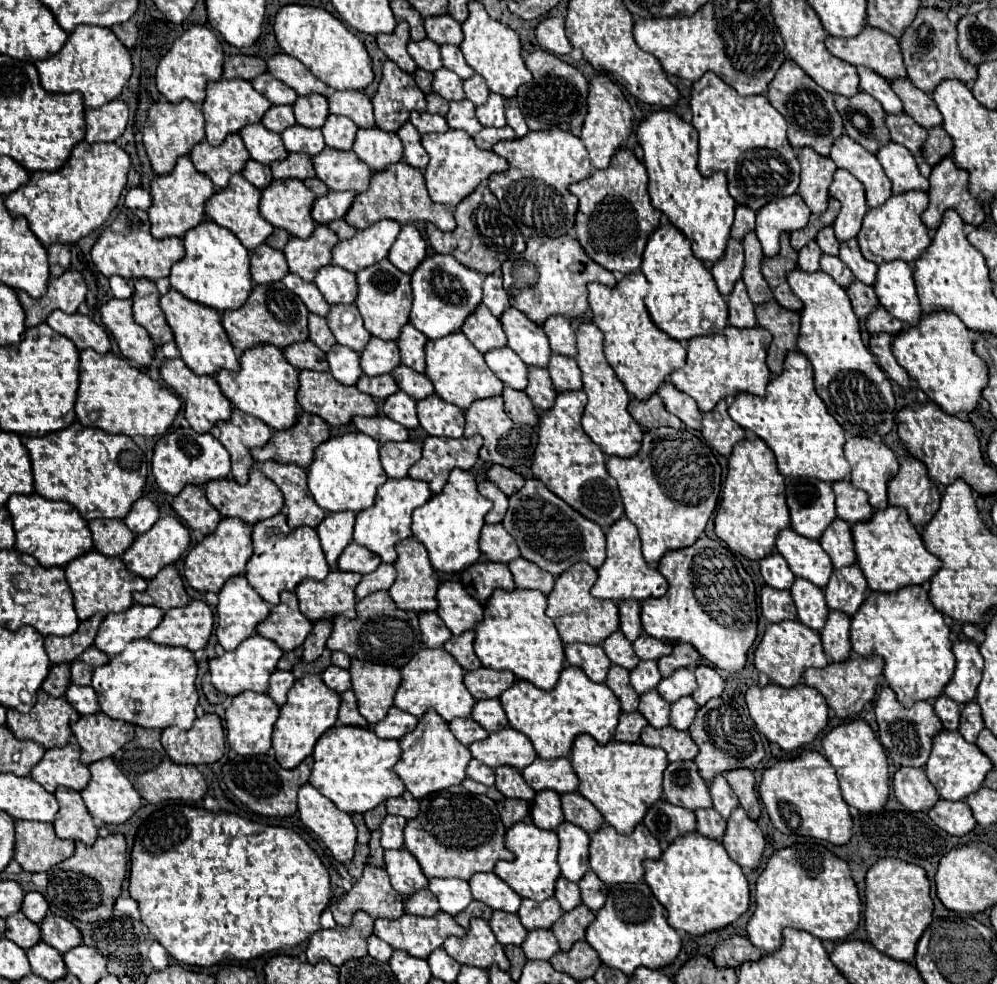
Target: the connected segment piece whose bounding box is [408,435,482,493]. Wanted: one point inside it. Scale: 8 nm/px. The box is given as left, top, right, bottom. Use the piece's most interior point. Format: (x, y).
(440, 455)

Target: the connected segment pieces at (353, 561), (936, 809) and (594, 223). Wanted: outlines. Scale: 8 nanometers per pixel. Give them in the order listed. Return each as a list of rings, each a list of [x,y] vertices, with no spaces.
[[[350,543],[342,557],[338,559],[338,569],[342,571],[354,571],[354,573],[360,573],[360,575],[366,575],[366,573],[372,573],[382,561],[378,559],[378,555],[374,555],[372,551],[368,551],[366,547],[358,545],[358,543]]]
[[[940,799],[930,811],[930,819],[950,835],[962,837],[974,829],[974,815],[964,801],[944,801]]]
[[[618,149],[608,169],[596,169],[588,179],[570,185],[570,191],[580,199],[576,239],[584,251],[608,271],[622,275],[638,271],[646,241],[660,225],[662,213],[650,203],[646,167],[636,155],[630,149]]]

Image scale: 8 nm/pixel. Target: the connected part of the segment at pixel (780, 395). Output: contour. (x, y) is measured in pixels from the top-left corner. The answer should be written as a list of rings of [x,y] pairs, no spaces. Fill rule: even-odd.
[[[788,353],[784,371],[770,381],[766,397],[740,393],[734,397],[728,413],[742,429],[752,431],[774,451],[778,471],[784,477],[814,477],[826,483],[850,477],[850,463],[844,457],[844,431],[818,397],[812,365],[802,353]]]

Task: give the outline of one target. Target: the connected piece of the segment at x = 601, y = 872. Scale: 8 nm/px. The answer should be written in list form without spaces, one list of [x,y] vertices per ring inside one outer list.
[[[608,823],[592,835],[590,841],[590,867],[592,871],[608,885],[618,883],[640,883],[644,879],[644,859],[658,859],[662,855],[662,849],[658,845],[658,839],[646,831],[644,825],[638,825],[632,835],[620,835],[610,827]]]

